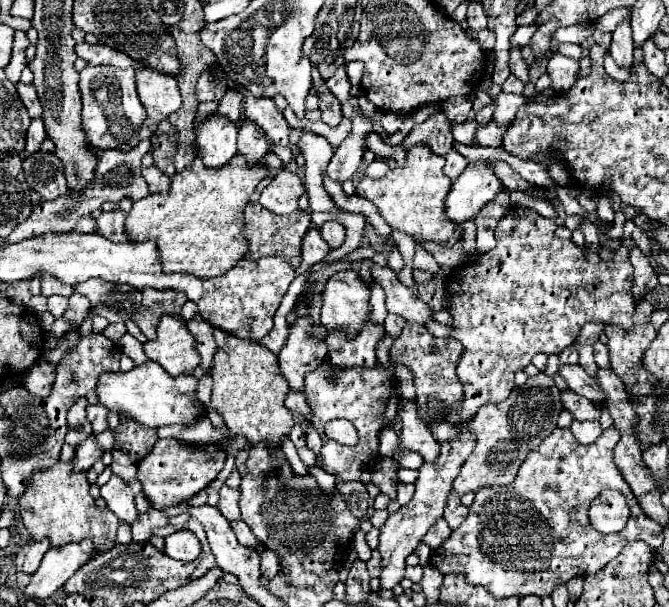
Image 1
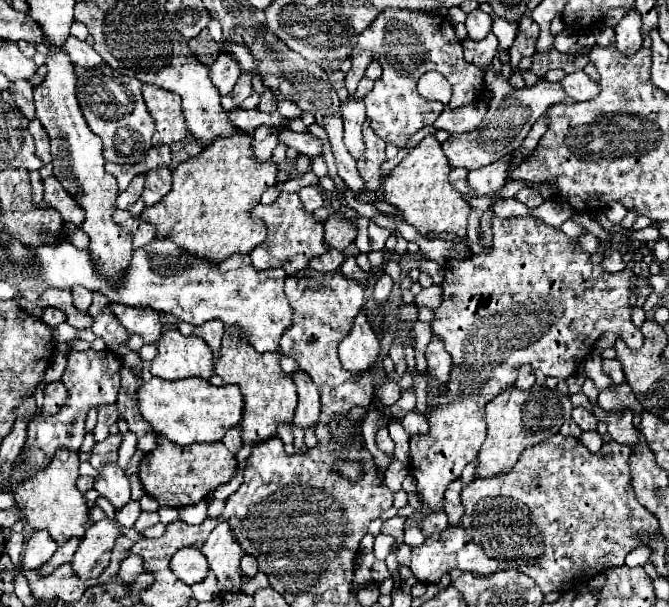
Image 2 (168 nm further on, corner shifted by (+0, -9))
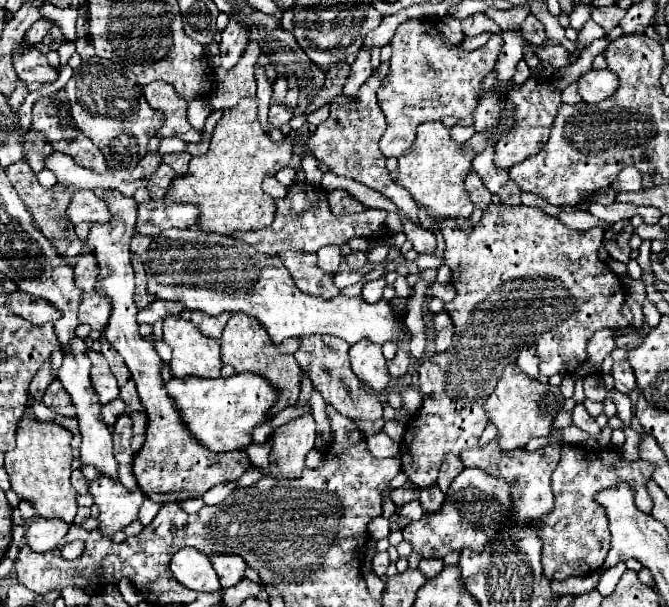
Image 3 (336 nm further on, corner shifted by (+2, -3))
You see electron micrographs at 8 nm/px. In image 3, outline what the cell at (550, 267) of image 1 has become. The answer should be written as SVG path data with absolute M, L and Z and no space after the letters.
M492 203L472 229L470 235L460 233L454 219L444 219L440 229L446 241L444 259L452 269L450 283L456 289L454 301L444 307L454 323L454 337L444 353L434 355L420 365L420 391L424 403L418 415L408 423L404 441L400 443L402 471L420 489L436 485L446 455L460 455L460 451L478 445L478 439L488 425L484 401L494 391L504 367L516 363L518 353L524 347L536 347L542 375L572 375L576 367L586 361L586 341L596 331L606 327L628 327L626 317L620 313L620 307L626 301L624 285L598 257L604 239L602 227L572 231L538 207Z

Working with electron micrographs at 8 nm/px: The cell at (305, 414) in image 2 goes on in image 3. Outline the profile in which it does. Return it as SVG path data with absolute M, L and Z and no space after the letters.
M312 411L274 429L274 445L270 451L270 473L296 477L302 475L304 457L314 447L316 423Z

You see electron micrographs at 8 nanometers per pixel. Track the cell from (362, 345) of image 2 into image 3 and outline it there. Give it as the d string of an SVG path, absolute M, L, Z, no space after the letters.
M362 339L348 349L352 371L374 391L382 391L388 387L390 375L386 371L386 359L382 355L382 347L378 343L370 343Z

